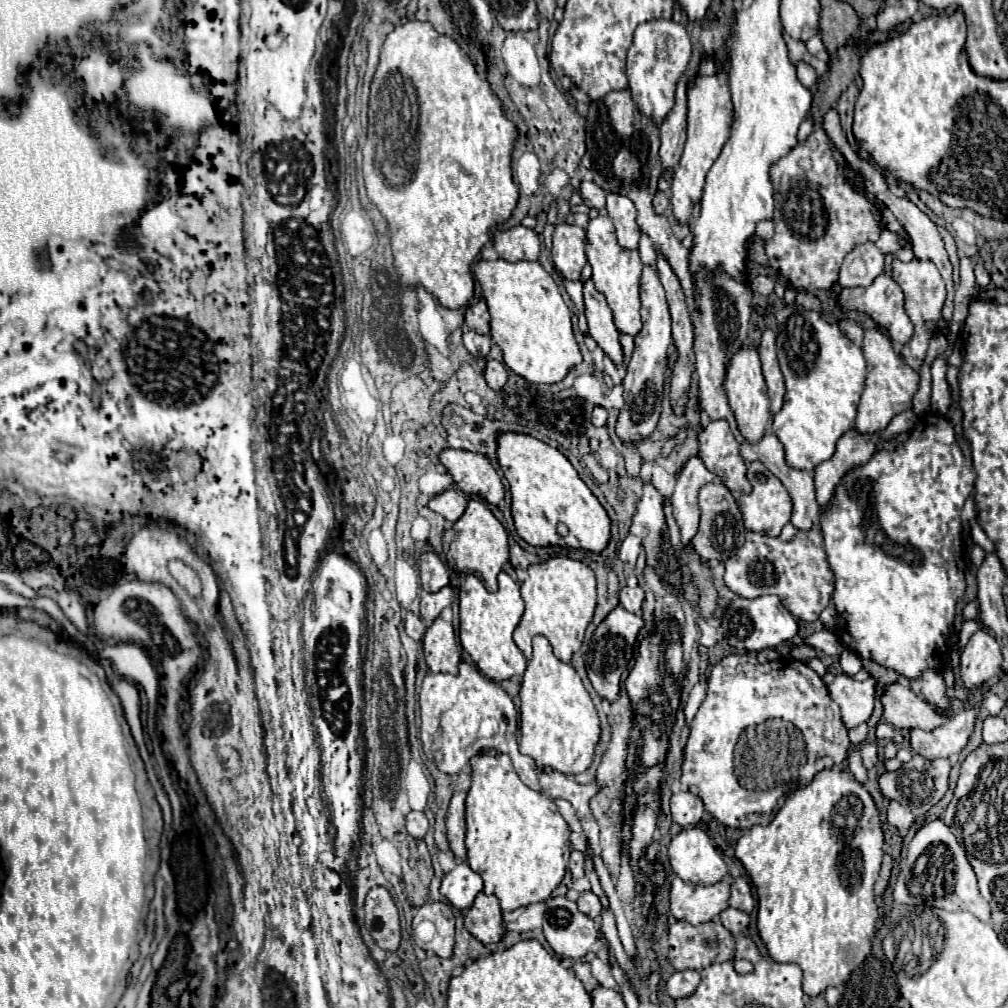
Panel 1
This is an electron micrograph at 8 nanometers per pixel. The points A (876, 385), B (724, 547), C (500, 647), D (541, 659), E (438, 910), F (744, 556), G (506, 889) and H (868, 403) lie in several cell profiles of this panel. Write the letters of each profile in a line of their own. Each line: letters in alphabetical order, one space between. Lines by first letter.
A H
B
C
D
E
F
G

